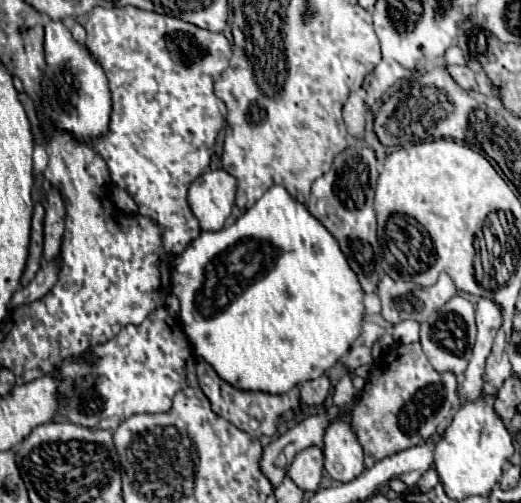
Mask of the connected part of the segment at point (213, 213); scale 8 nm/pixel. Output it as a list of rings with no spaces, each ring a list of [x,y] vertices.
[[[224,169],[206,171],[188,189],[188,203],[202,231],[224,227],[234,207],[236,179]]]

